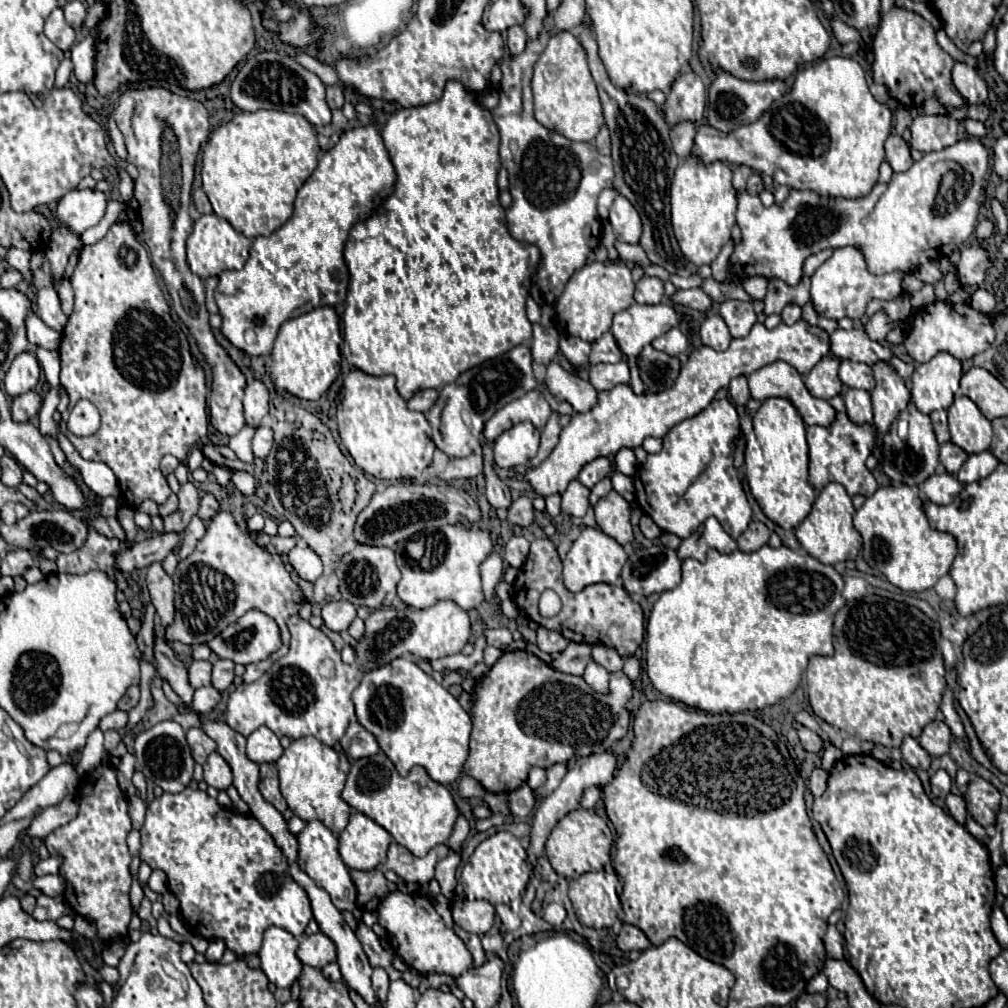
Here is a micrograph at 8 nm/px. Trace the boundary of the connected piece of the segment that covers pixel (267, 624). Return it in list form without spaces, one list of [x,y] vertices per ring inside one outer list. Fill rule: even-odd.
[[[249,610],[245,616],[241,616],[235,624],[227,626],[217,638],[213,638],[209,642],[209,648],[219,656],[219,658],[227,658],[233,660],[235,664],[251,664],[251,662],[261,662],[265,658],[269,658],[273,652],[277,652],[281,648],[281,632],[277,622],[267,616],[261,610]],[[245,632],[247,632],[247,642],[245,642]]]

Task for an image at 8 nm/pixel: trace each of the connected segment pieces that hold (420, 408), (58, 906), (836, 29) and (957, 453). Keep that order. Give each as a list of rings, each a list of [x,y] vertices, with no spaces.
[[[421,390],[411,400],[407,400],[407,408],[425,414],[435,404],[435,400],[437,400],[437,390]]]
[[[41,894],[37,898],[37,908],[35,908],[35,912],[31,916],[35,920],[57,920],[57,918],[61,918],[65,914],[75,918],[75,910],[65,900],[55,900],[55,898],[49,898],[49,896]]]
[[[829,18],[829,20],[831,20],[833,34],[835,34],[835,38],[837,38],[841,44],[847,44],[847,42],[861,42],[861,44],[863,44],[863,40],[861,40],[861,36],[859,36],[859,32],[857,32],[855,28],[847,26],[847,24],[841,22],[839,18]]]
[[[953,442],[941,444],[941,464],[949,474],[957,474],[967,458],[969,458],[969,454],[963,448],[955,446]]]

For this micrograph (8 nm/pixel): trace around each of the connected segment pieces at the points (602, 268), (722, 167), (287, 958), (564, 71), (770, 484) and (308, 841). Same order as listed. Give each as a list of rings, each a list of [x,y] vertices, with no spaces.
[[[623,260],[585,264],[585,268],[577,270],[571,276],[571,280],[565,284],[565,290],[557,302],[559,328],[565,334],[577,336],[585,342],[599,340],[611,328],[613,316],[635,302],[633,290],[635,290],[635,282],[631,280],[631,270]]]
[[[687,156],[677,166],[675,178],[671,182],[671,222],[673,222],[673,232],[681,252],[695,266],[711,264],[717,258],[719,250],[731,240],[731,228],[735,226],[735,210],[737,210],[737,192],[731,184],[731,168],[725,162],[701,164],[697,156]]]
[[[271,926],[263,934],[263,946],[259,952],[261,970],[277,988],[289,988],[301,974],[303,964],[295,956],[297,946],[297,938],[283,928]]]
[[[563,30],[549,38],[547,48],[535,64],[533,74],[533,110],[535,118],[549,130],[561,132],[569,140],[577,142],[595,142],[595,136],[603,122],[603,110],[597,94],[597,86],[593,84],[593,76],[587,66],[587,56],[577,36]]]
[[[767,398],[753,416],[752,423],[755,433],[747,437],[744,450],[751,494],[769,520],[779,524],[783,530],[793,530],[811,512],[811,506],[817,498],[817,492],[809,484],[807,474],[809,450],[805,438],[805,422],[789,400]]]
[[[311,820],[305,824],[305,828],[297,834],[299,840],[299,864],[301,868],[311,876],[311,880],[329,892],[331,902],[339,908],[339,910],[355,910],[355,898],[357,898],[357,890],[355,884],[349,876],[349,868],[345,866],[345,862],[341,860],[339,852],[337,852],[337,838],[333,836],[333,832],[319,820]]]

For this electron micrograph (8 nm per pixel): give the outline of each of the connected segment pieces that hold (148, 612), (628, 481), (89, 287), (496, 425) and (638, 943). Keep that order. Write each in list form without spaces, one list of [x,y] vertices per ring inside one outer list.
[[[151,602],[145,606],[144,620],[141,629],[136,637],[137,645],[142,653],[142,659],[148,662],[154,661],[154,616],[156,610]]]
[[[615,470],[611,474],[611,482],[613,482],[613,488],[623,494],[627,500],[635,499],[635,489],[633,479]]]
[[[117,222],[97,244],[83,246],[79,264],[71,276],[71,286],[75,290],[75,310],[63,330],[59,348],[61,384],[69,396],[68,409],[72,409],[81,398],[97,406],[101,414],[101,428],[93,436],[79,438],[67,430],[67,414],[63,416],[59,428],[85,460],[105,462],[111,470],[115,470],[121,496],[133,510],[147,498],[163,504],[169,498],[171,488],[159,470],[161,458],[165,454],[187,458],[189,450],[207,436],[209,417],[206,400],[209,390],[205,372],[201,366],[195,366],[187,336],[179,334],[179,326],[169,316],[169,304],[157,284],[147,250],[129,224]]]
[[[531,390],[523,398],[517,398],[517,400],[509,402],[507,406],[503,406],[501,410],[497,410],[493,414],[493,418],[485,424],[483,434],[487,440],[495,440],[501,432],[509,430],[513,424],[519,424],[525,420],[541,430],[549,418],[549,414],[551,414],[551,408],[549,408],[547,400],[541,396],[541,392]]]
[[[623,924],[619,936],[617,936],[617,946],[623,952],[631,952],[631,950],[647,950],[651,946],[651,942],[647,940],[647,936],[633,924]]]

